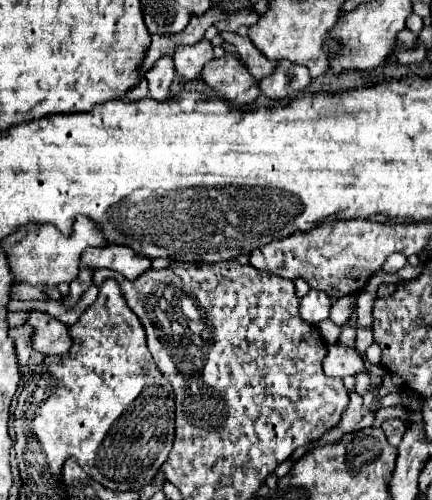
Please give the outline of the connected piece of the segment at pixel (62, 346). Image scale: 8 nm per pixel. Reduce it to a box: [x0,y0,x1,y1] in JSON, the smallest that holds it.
[27,310,71,356]

